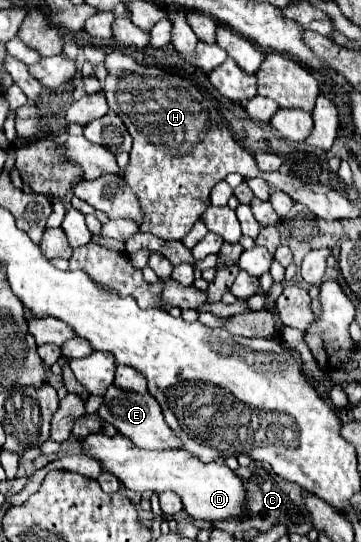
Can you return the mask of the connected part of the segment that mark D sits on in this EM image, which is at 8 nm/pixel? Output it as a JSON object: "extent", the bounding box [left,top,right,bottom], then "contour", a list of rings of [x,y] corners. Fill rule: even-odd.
{"extent":[81,434,249,520],"contour":[[[91,434],[81,440],[85,454],[97,458],[107,472],[113,472],[129,490],[135,492],[175,492],[181,502],[185,502],[185,510],[193,520],[247,520],[249,506],[247,506],[247,486],[243,478],[239,478],[231,468],[219,466],[217,462],[203,464],[201,460],[193,458],[185,450],[143,450],[133,446],[133,442],[121,434],[105,436],[105,434]]]}

